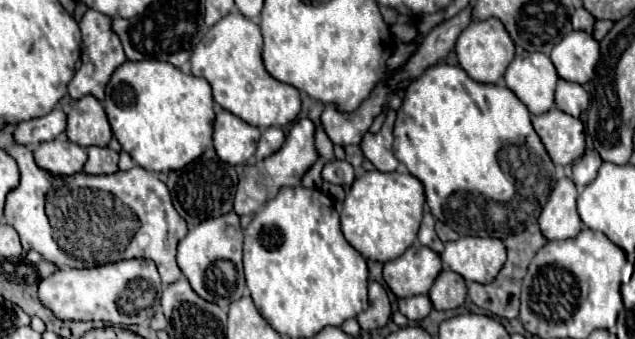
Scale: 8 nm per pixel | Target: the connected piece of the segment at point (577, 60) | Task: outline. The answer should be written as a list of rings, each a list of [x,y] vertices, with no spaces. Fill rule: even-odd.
[[[571,31],[559,45],[555,45],[549,57],[561,79],[583,85],[595,73],[595,61],[599,61],[599,43],[589,33]]]

